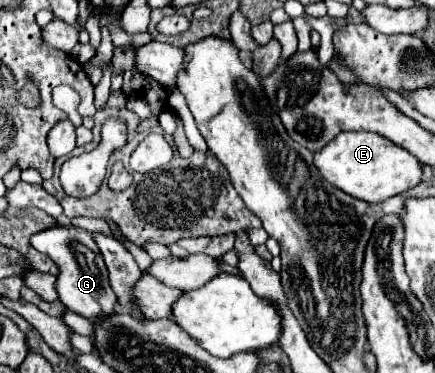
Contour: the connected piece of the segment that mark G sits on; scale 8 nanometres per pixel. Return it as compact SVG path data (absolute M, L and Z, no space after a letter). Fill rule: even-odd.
M62 224L60 228L48 228L48 230L34 234L30 244L38 252L48 254L60 266L56 290L58 290L60 300L64 302L64 306L68 310L72 310L72 312L76 312L88 320L96 320L96 316L116 314L118 298L108 284L108 270L104 266L102 254L96 248L96 242L92 240L90 232L78 230L70 224Z

